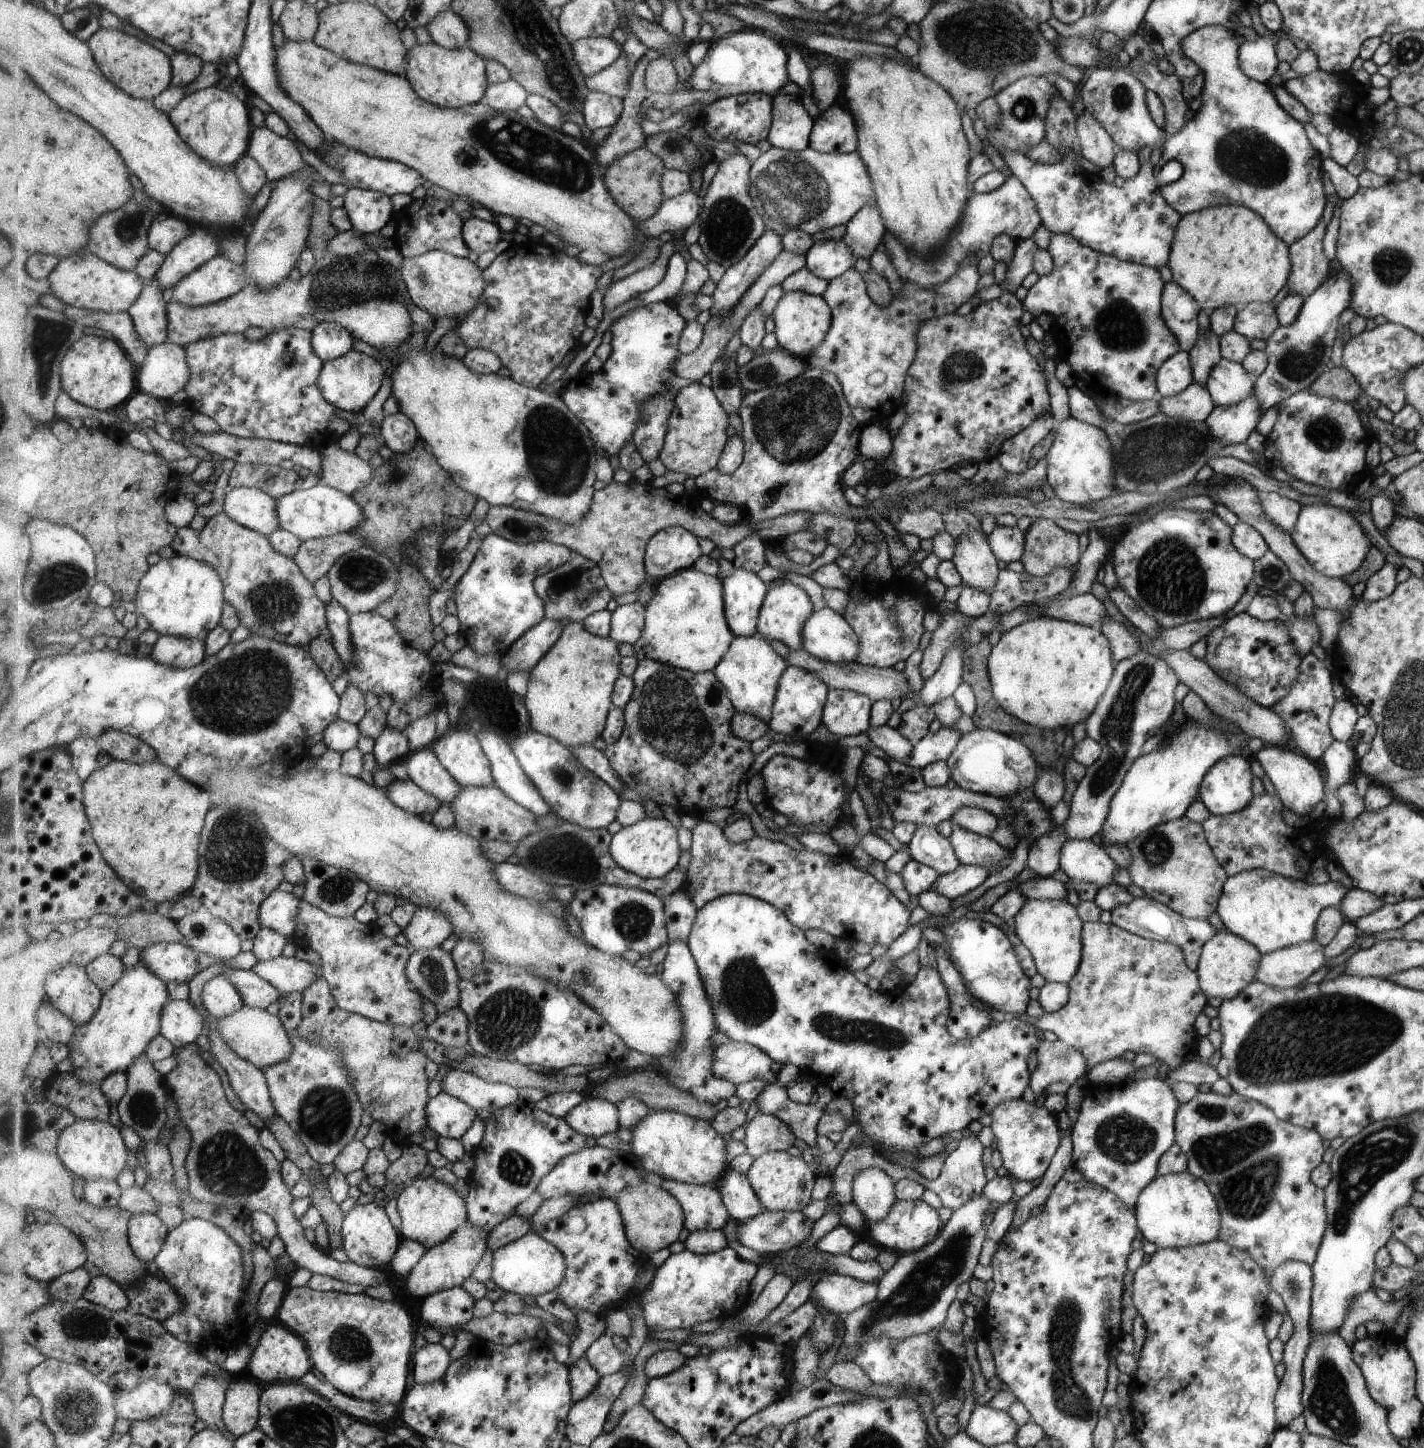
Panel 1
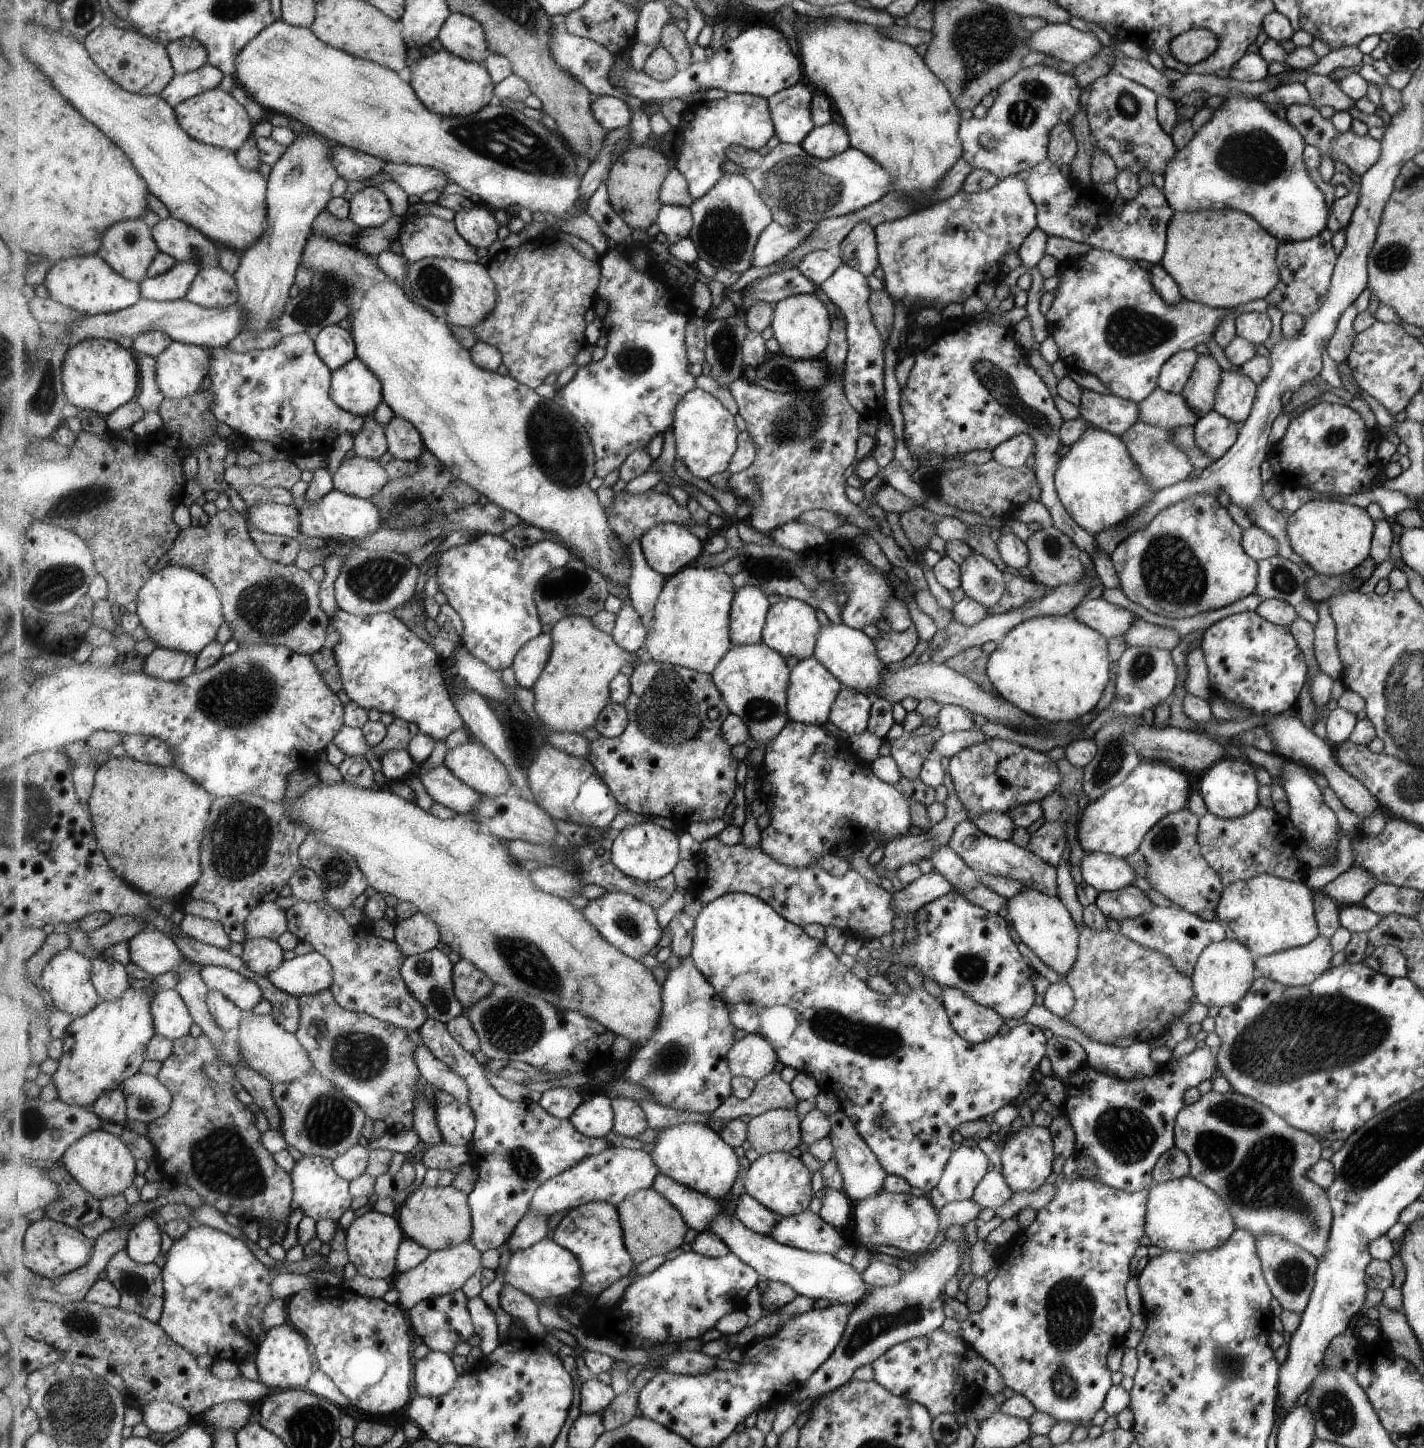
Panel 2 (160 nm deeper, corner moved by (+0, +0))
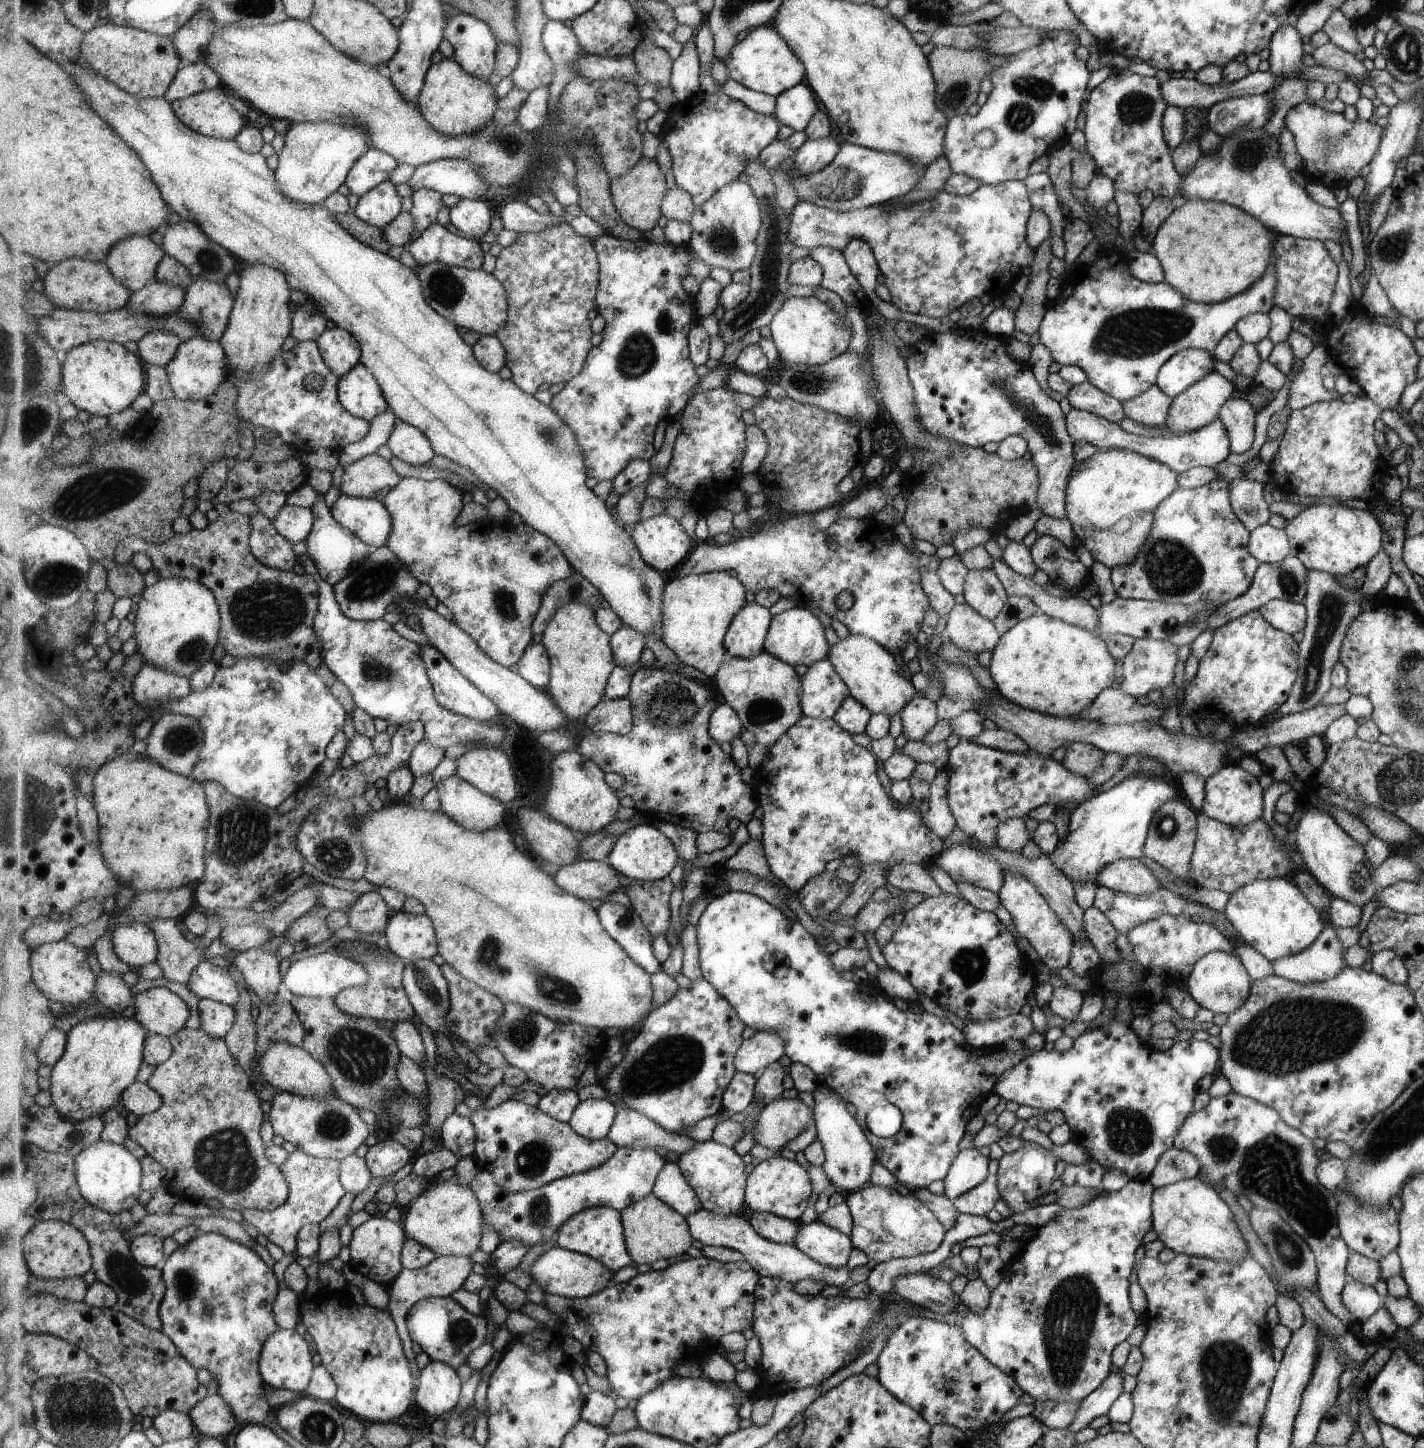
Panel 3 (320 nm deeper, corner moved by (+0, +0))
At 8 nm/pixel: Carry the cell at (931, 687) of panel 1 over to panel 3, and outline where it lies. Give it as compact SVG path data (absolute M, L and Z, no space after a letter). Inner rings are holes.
M927 697L912 698L899 716L902 722L902 734L904 742L909 740L922 740L938 721L935 718L935 702Z

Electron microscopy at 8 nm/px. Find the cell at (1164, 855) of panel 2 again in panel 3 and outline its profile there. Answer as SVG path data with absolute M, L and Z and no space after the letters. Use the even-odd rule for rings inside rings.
M1173 797L1162 802L1152 814L1151 824L1148 826L1144 840L1143 856L1150 858L1166 868L1172 875L1180 879L1187 879L1197 890L1199 886L1192 880L1189 872L1189 861L1192 858L1193 842L1195 838L1195 814L1189 806Z

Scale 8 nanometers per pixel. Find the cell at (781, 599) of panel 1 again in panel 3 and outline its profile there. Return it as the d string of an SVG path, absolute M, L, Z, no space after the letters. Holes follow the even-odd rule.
M795 606L772 618L772 625L766 638L766 650L790 665L804 664L810 668L817 661L827 657L830 648L827 648L823 626L819 624L815 613L809 607Z

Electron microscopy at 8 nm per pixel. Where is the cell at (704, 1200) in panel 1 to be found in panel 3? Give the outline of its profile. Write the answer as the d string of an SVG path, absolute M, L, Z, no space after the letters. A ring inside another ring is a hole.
M669 1159L656 1180L653 1193L685 1218L704 1206L676 1159Z

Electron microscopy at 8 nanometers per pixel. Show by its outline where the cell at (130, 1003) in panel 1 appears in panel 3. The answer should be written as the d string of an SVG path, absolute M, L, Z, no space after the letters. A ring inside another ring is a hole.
M116 1015L75 1025L67 1034L67 1052L58 1062L39 1073L38 1092L44 1100L70 1121L81 1122L95 1115L103 1115L122 1102L125 1090L136 1080L144 1062L144 1050L148 1030L135 1018L125 1019Z

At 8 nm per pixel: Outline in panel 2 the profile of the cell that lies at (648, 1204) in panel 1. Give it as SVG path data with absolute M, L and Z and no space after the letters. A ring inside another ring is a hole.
M641 1189L639 1193L627 1196L618 1206L624 1237L629 1252L636 1259L636 1264L657 1254L671 1252L679 1248L685 1240L690 1226L681 1211L665 1195L655 1189Z

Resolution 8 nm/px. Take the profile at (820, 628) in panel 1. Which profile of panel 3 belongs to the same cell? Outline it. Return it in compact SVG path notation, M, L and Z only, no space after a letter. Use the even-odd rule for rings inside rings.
M848 633L845 638L832 645L827 658L842 681L849 686L850 695L872 713L881 713L890 718L899 713L915 696L912 682L899 674L899 666L895 664L891 653L885 647L881 652L881 646L873 639Z

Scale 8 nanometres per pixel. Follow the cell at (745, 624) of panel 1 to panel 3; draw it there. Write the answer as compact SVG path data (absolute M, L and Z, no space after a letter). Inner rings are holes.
M757 602L747 603L726 634L729 657L755 658L766 650L766 638L772 625L771 612Z

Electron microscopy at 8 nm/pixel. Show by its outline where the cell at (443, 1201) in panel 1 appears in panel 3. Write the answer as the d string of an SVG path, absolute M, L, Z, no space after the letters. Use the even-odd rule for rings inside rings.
M432 1181L428 1189L408 1206L404 1221L404 1229L408 1238L428 1246L438 1257L441 1255L470 1256L475 1250L480 1249L484 1234L483 1226L484 1211L480 1198L477 1198L471 1186L455 1184L451 1181Z

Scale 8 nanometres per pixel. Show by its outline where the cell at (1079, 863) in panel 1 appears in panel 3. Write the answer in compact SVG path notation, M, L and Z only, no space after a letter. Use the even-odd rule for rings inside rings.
M1134 858L1119 859L1105 865L1098 873L1095 884L1134 895L1155 893L1161 888L1151 871Z

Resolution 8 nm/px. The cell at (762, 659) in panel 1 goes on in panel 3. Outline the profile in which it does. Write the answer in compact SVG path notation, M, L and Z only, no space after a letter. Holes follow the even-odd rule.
M765 650L750 659L728 656L714 681L722 700L738 712L743 726L755 736L755 746L750 752L750 767L757 772L768 755L769 747L805 716L802 709L802 676L797 674L793 665Z

